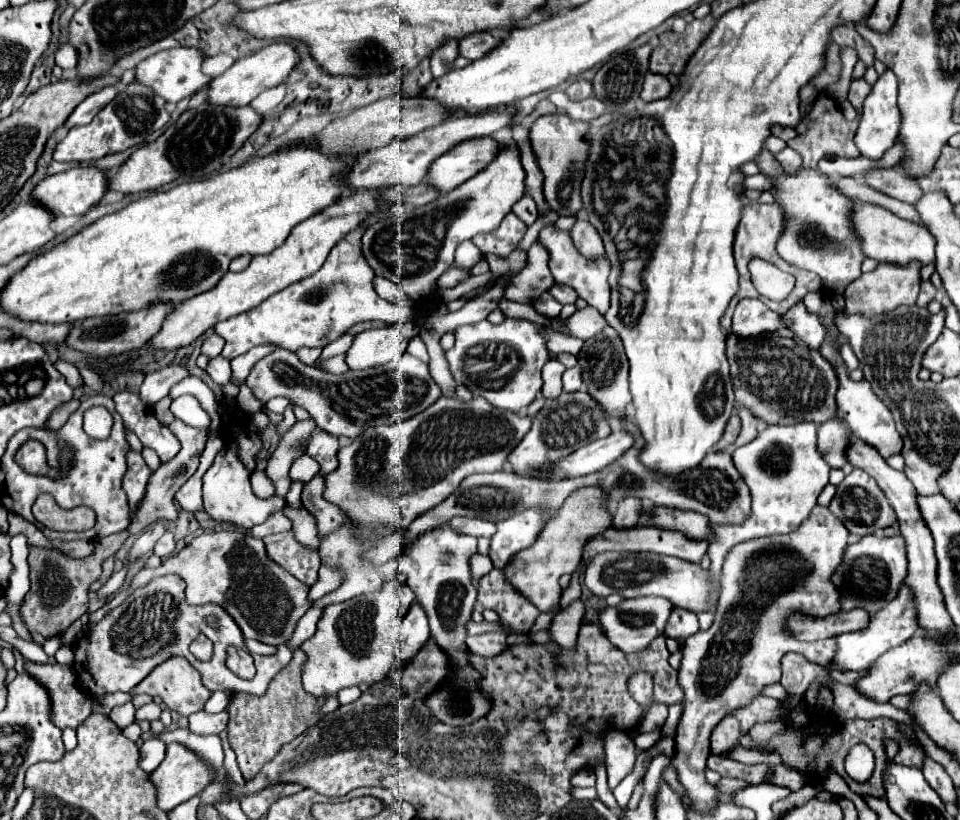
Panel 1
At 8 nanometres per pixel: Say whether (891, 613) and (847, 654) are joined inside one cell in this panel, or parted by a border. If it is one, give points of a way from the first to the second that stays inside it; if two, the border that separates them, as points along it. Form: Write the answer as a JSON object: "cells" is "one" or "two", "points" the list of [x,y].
{"cells":"one","points":[[876,638]]}

